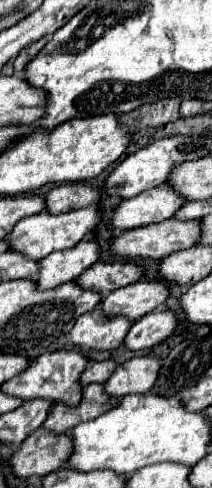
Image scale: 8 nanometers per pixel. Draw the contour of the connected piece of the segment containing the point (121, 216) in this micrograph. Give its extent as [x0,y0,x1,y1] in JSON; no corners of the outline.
[110,184,184,230]

